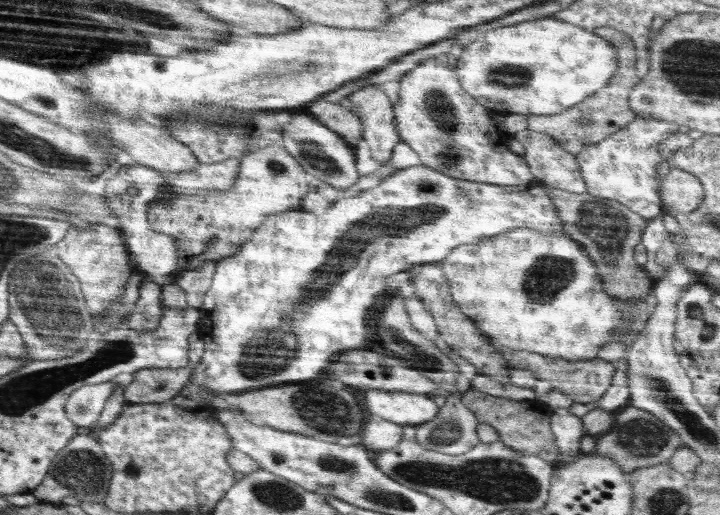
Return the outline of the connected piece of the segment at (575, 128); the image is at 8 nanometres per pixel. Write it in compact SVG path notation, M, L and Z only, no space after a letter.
M601 26L594 29L594 32L598 36L604 37L616 48L616 56L618 64L614 74L612 74L612 80L608 82L598 91L596 94L592 94L588 100L582 100L578 104L563 110L558 114L551 115L530 115L527 117L528 130L534 130L534 132L542 132L551 136L559 145L572 155L578 154L578 150L581 150L583 146L587 147L592 143L600 142L612 136L615 132L618 132L630 124L635 119L635 113L628 106L628 99L631 94L631 90L641 80L637 75L634 64L636 64L636 54L634 54L633 42L629 36L626 36L623 32L618 32L615 28L609 26Z

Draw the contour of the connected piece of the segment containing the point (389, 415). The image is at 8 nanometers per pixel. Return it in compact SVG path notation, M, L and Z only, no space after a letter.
M364 390L367 416L376 415L399 425L418 425L436 418L439 407L428 394Z

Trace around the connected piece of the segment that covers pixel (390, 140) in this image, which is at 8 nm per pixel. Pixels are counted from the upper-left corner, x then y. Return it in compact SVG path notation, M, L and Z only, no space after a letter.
M376 84L366 85L346 98L350 103L349 110L360 119L363 139L370 147L372 158L385 164L401 140L394 122L393 107L384 88Z

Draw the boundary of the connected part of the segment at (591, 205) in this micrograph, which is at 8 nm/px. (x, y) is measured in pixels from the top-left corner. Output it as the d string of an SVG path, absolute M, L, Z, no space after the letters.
M543 185L556 208L558 218L564 222L562 232L583 246L585 253L596 265L603 289L610 296L621 300L645 298L654 281L643 272L643 267L634 262L634 249L641 243L646 221L636 212L616 200L598 198L591 194L574 194L553 186Z

